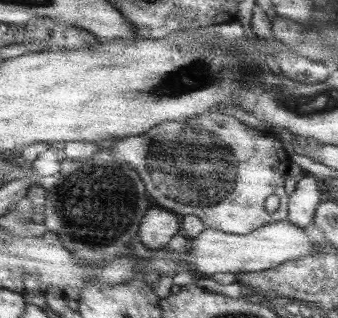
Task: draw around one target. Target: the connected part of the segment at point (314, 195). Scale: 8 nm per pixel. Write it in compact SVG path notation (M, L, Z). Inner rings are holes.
M300 177L296 189L288 197L288 217L286 221L304 229L314 219L314 211L320 205L322 185L314 177Z

